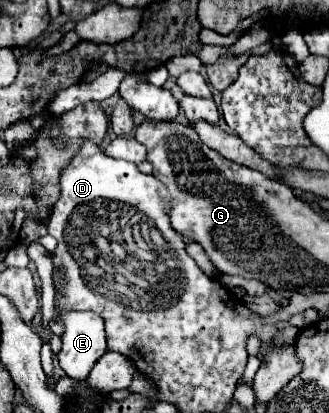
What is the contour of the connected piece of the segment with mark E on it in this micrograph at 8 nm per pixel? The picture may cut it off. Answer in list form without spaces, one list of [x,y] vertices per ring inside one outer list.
[[[54,308],[54,320],[64,326],[64,332],[60,334],[62,350],[58,354],[62,370],[74,380],[86,380],[96,360],[108,350],[104,320],[92,310],[58,310],[58,308]]]

